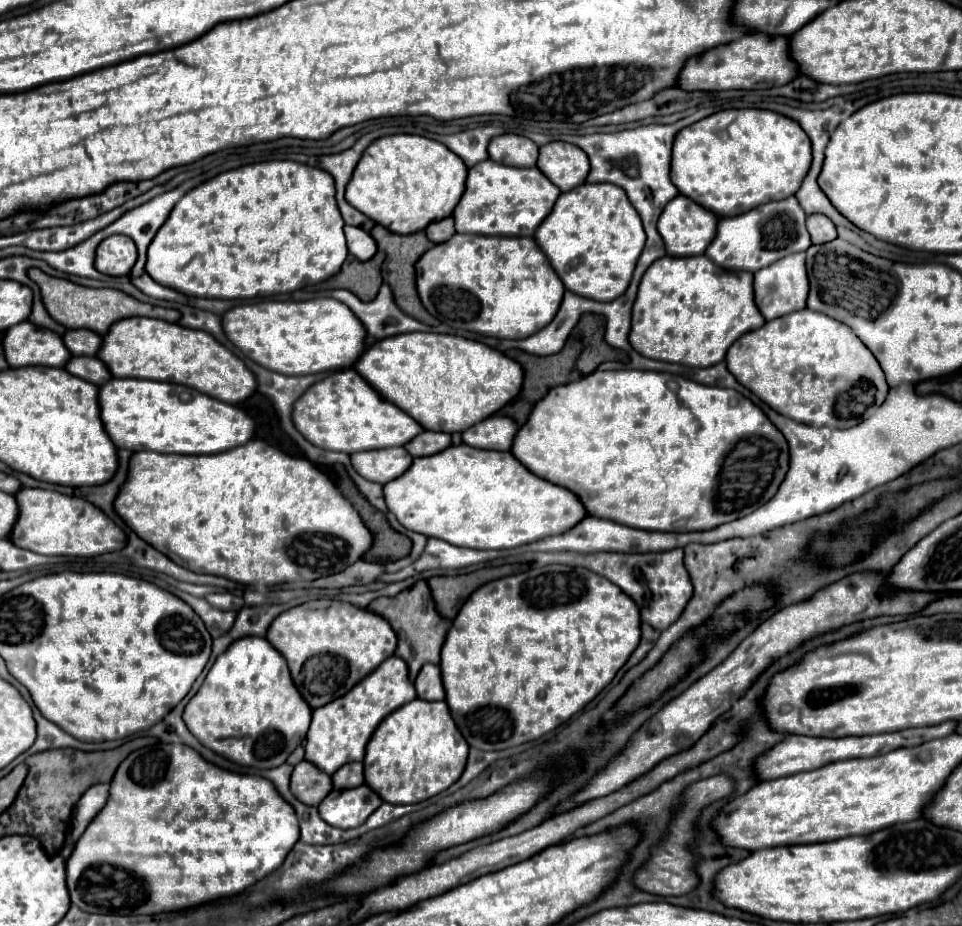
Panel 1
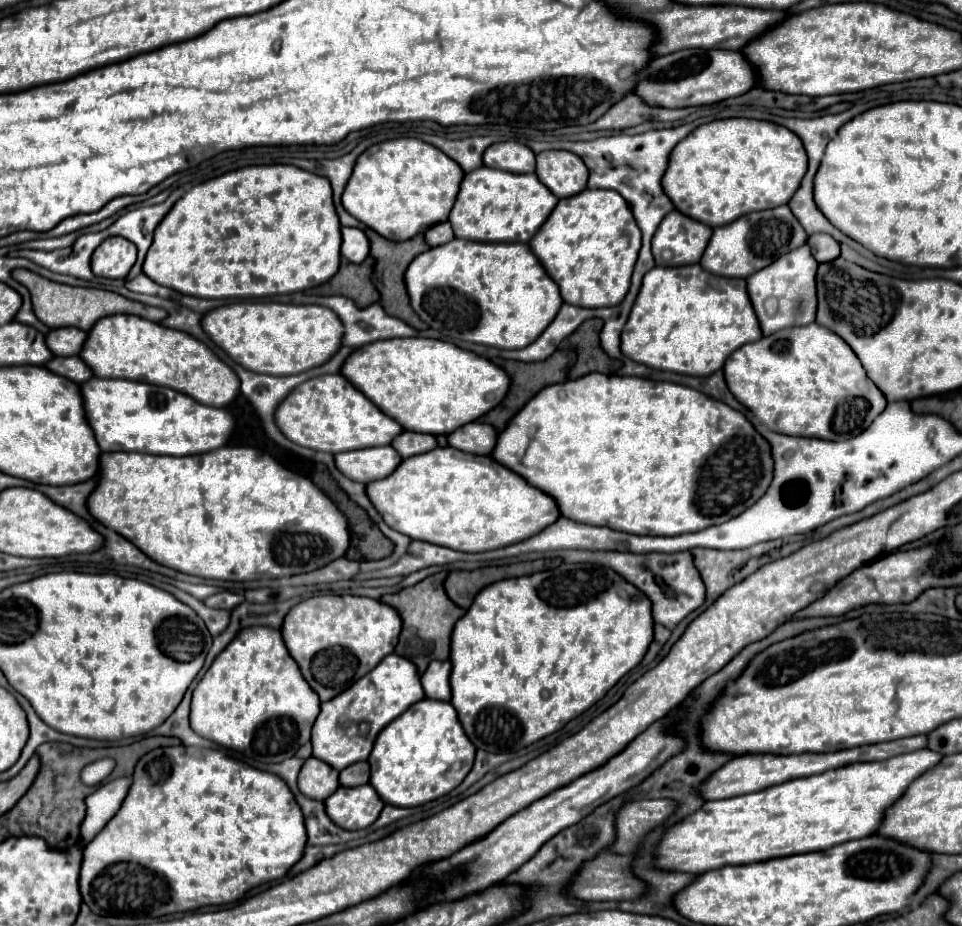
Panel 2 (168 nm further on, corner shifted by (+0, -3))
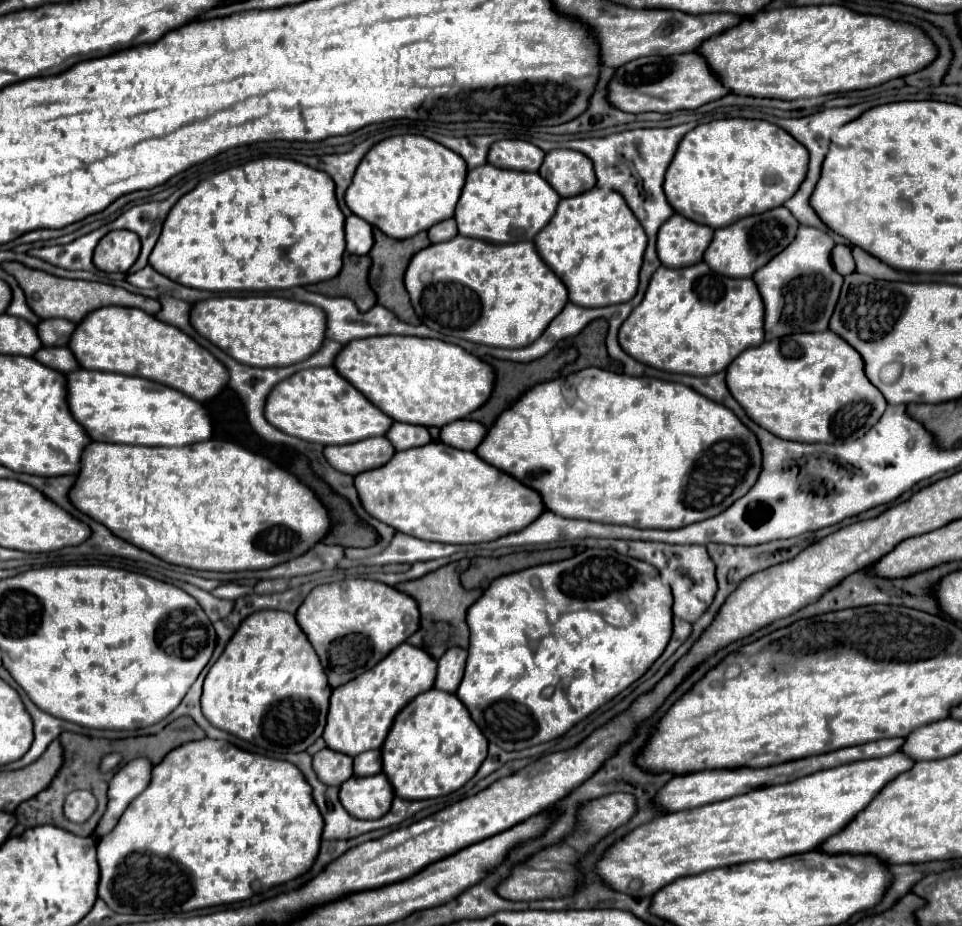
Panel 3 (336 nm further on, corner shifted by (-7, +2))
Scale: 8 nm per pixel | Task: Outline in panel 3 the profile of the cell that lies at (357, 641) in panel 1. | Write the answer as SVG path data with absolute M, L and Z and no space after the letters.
M345 579L315 587L295 617L319 653L331 687L339 687L375 667L391 649L405 643L419 629L417 601L395 587L369 579Z

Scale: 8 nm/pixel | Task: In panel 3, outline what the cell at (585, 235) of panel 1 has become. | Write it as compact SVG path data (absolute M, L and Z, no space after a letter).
M593 187L587 193L559 201L553 219L537 233L535 247L569 289L571 303L607 307L635 297L647 235L619 193Z

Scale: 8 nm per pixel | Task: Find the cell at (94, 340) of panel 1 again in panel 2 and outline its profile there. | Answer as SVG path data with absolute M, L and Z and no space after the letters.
M56 328L46 336L46 344L56 356L76 356L80 354L86 338L88 334L80 328Z

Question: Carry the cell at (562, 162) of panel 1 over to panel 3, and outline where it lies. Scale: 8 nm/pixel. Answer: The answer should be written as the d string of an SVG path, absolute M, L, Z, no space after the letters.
M571 149L549 151L539 175L561 197L573 197L595 187L595 171L589 157Z

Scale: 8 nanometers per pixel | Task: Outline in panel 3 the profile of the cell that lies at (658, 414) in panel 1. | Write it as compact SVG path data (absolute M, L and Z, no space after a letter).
M589 367L583 371L571 373L569 377L559 377L559 379L545 381L531 387L513 407L505 409L495 419L493 427L487 431L487 437L483 439L483 443L479 443L479 449L475 453L479 459L493 465L495 469L505 471L517 481L523 481L523 485L527 485L529 489L539 491L539 495L543 497L543 503L553 513L559 513L569 519L587 519L597 523L631 525L631 527L643 527L643 529L681 529L685 525L703 521L707 517L715 517L717 513L731 507L739 497L743 497L755 485L761 473L761 449L759 449L757 437L725 405L709 401L707 397L699 395L697 391L681 383L669 383L669 381L661 381L653 377L617 375L597 367Z

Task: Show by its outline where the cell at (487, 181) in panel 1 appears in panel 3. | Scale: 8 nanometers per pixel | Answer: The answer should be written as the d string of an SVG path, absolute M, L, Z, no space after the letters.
M489 163L475 167L467 173L467 183L455 209L459 233L465 237L489 243L515 243L533 241L533 237L555 215L559 195L539 173L519 173L493 167Z

